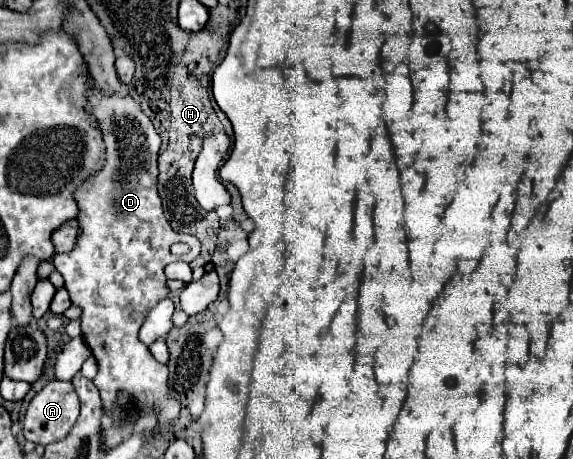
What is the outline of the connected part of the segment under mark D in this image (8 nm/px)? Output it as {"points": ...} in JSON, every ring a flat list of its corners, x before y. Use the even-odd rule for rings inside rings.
{"points":[[88,76,86,110,98,122,106,158,104,166,74,190,80,234,74,250,58,254,52,258,52,264,64,278,70,302,82,308,82,336,98,362,94,384,100,390,104,412,122,416,122,410,116,408,116,394,120,390,128,392,140,408,146,404,146,394,152,392,160,420,170,424,180,414,180,402,168,396,168,368,148,354,148,346,138,340,138,330,156,302,168,296,164,266,176,260,191,263,200,254,200,242,196,236,174,232,164,218,156,188,160,136,140,104,128,98,128,94,104,94,94,78],[174,242,190,244,190,252,172,256,170,246]]}

